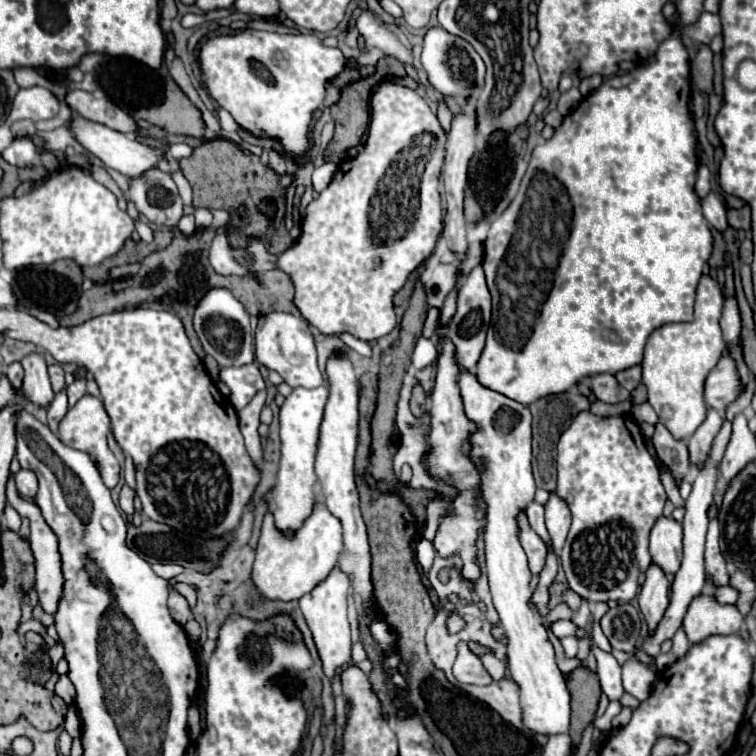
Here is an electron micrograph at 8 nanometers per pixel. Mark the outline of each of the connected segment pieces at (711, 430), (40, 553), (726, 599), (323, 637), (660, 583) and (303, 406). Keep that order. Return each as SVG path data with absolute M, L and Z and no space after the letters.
M709 409L703 425L693 433L693 437L687 439L689 461L691 461L693 467L703 467L705 465L705 461L709 459L709 451L713 447L713 439L719 433L721 425L723 425L723 417L715 409Z
M11 475L6 487L7 501L11 503L11 507L21 515L27 517L31 521L31 535L29 535L29 543L35 555L35 569L37 569L37 583L35 589L39 593L39 603L47 613L55 613L57 611L57 601L61 599L61 585L63 585L63 577L61 577L61 555L57 553L57 537L53 537L53 531L49 529L49 525L45 525L45 519L41 517L41 511L37 509L37 505L33 501L23 499L17 493L14 477Z
M731 585L719 587L715 593L717 593L717 601L721 601L721 603L737 603L737 597L739 597L739 591Z
M337 565L327 579L323 579L311 593L299 599L299 607L307 619L309 629L313 631L315 645L319 649L319 657L323 661L323 671L327 677L333 677L335 669L341 663L351 661L351 637L349 637L349 621L347 621L347 597L351 595L351 579Z
M651 563L651 567L647 569L645 575L647 575L647 579L645 579L637 599L639 599L639 609L649 625L649 631L653 631L669 605L669 587L671 585L669 585L669 579L663 573L663 569L655 563Z
M295 387L291 395L285 399L281 413L279 413L279 423L281 423L281 463L275 479L275 487L267 495L267 503L275 513L275 525L281 531L297 529L305 517L313 511L313 501L315 501L315 451L317 451L317 437L319 437L319 425L323 419L323 409L329 397L327 387L317 387L317 389L305 389L305 387Z

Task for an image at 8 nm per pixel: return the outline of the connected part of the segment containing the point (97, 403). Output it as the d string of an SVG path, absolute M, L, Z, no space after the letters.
M89 393L83 395L77 401L77 405L67 411L65 419L59 425L59 439L65 445L73 447L73 449L89 453L95 459L95 463L97 463L97 467L101 471L103 483L109 485L109 487L115 487L117 481L119 481L119 463L113 457L113 453L109 451L109 447L107 447L107 433L109 433L109 415L107 415L107 411L103 407L103 401L99 397L89 395Z

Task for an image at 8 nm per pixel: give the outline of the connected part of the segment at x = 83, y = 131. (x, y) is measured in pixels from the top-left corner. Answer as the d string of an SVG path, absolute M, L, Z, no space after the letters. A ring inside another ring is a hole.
M75 119L75 121L71 121L71 133L75 135L75 139L91 155L95 155L97 159L101 159L105 163L105 167L111 167L111 169L115 169L115 171L119 171L119 173L123 173L125 177L131 177L131 179L133 177L141 177L145 171L157 167L165 159L165 155L167 155L163 149L149 147L149 145L137 141L133 135L109 129L107 125L93 123L93 121L87 121L87 119Z

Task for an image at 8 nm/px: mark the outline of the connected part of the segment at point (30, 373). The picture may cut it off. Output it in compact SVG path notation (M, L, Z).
M33 351L21 359L21 365L25 369L25 379L23 379L23 391L25 397L31 403L37 403L41 407L47 407L53 399L53 389L49 383L47 375L47 363L45 357L39 351Z

